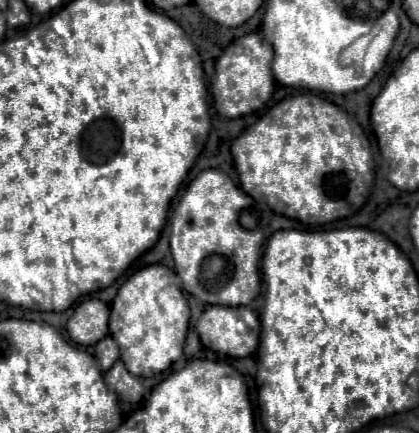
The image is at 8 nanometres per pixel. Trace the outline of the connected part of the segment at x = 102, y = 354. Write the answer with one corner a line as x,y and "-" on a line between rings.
106,336
96,344
96,360
100,362
100,368
106,372
112,368
112,364
118,360
118,346
112,340
112,336

